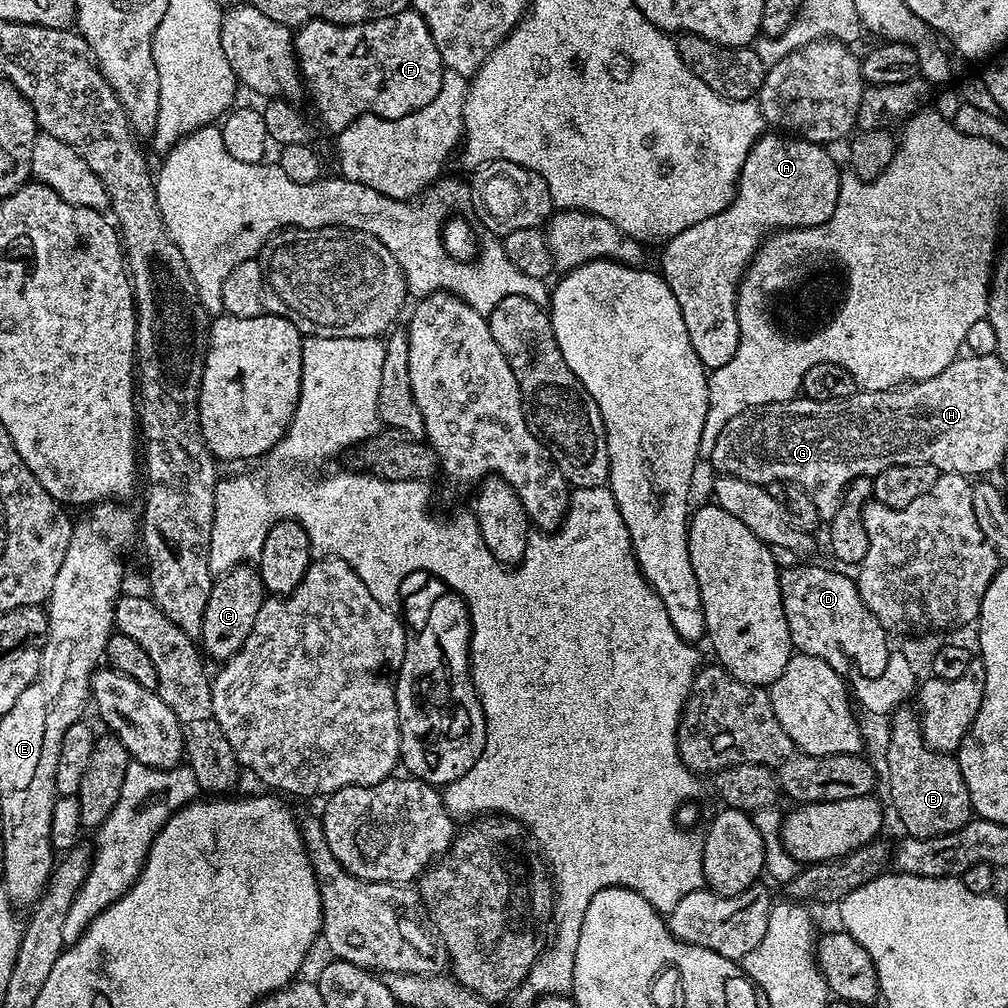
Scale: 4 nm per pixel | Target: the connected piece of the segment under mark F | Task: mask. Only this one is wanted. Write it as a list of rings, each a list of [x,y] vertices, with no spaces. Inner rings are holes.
[[[414,10],[408,12],[393,11],[391,14],[371,20],[368,24],[355,25],[348,36],[348,45],[343,48],[336,44],[337,25],[325,20],[310,20],[300,25],[294,36],[296,58],[300,65],[300,74],[306,85],[306,92],[312,95],[312,104],[320,115],[320,120],[338,134],[346,130],[359,116],[380,116],[383,120],[397,120],[403,116],[413,116],[418,110],[430,106],[442,86],[446,71],[438,46],[430,38],[426,22]]]

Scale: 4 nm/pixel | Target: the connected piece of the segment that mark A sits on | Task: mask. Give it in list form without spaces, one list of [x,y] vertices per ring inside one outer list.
[[[788,134],[768,135],[761,135],[760,139],[756,141],[756,145],[746,154],[746,162],[740,171],[740,180],[736,183],[736,194],[732,198],[732,203],[718,214],[714,214],[710,218],[706,218],[686,230],[682,230],[677,236],[671,237],[665,243],[668,245],[665,246],[664,253],[660,256],[658,271],[670,286],[674,298],[678,298],[678,310],[682,310],[682,322],[686,322],[686,330],[690,334],[690,342],[694,346],[698,358],[703,360],[705,365],[711,366],[712,368],[721,368],[723,364],[730,362],[730,358],[734,358],[734,350],[738,350],[741,332],[738,330],[738,318],[736,317],[736,292],[740,289],[741,278],[746,275],[749,264],[751,264],[752,259],[759,253],[766,237],[777,230],[795,230],[797,228],[813,229],[820,227],[822,222],[826,222],[830,218],[830,214],[834,214],[836,203],[840,197],[840,177],[842,175],[842,169],[836,165],[835,158],[828,153],[831,151],[825,145],[811,144],[808,140],[793,138]]]

